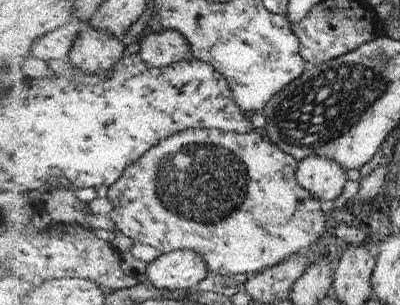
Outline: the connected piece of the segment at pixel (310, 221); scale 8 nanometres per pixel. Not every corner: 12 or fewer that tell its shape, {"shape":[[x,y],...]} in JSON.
{"shape":[[260,130],[165,138],[109,190],[122,232],[255,275],[326,228]]}

